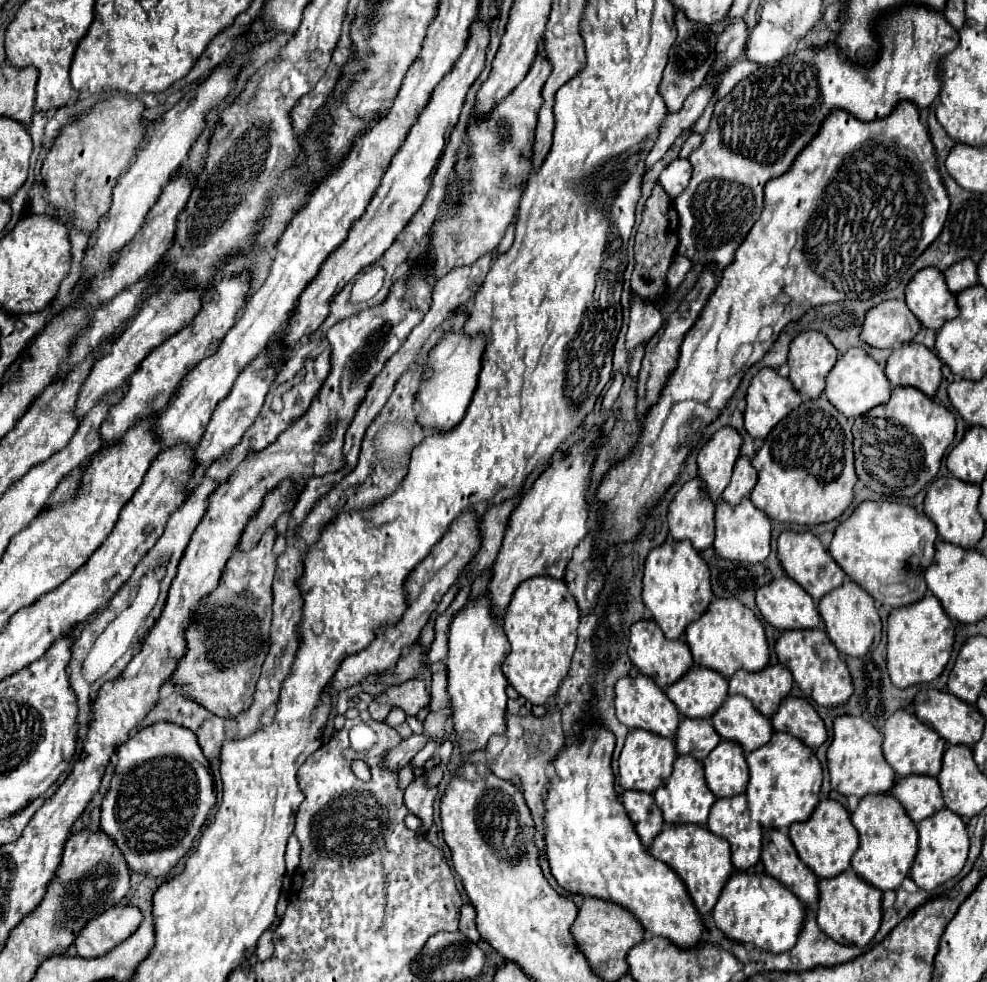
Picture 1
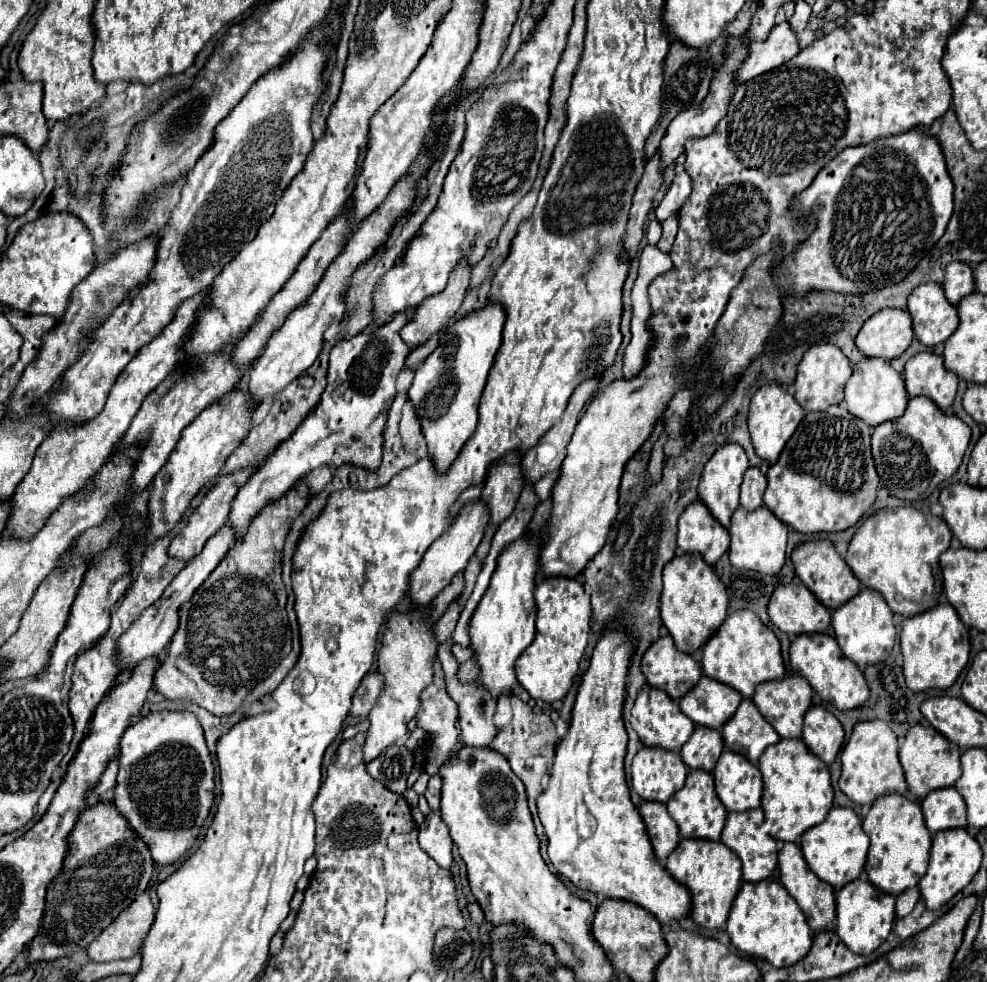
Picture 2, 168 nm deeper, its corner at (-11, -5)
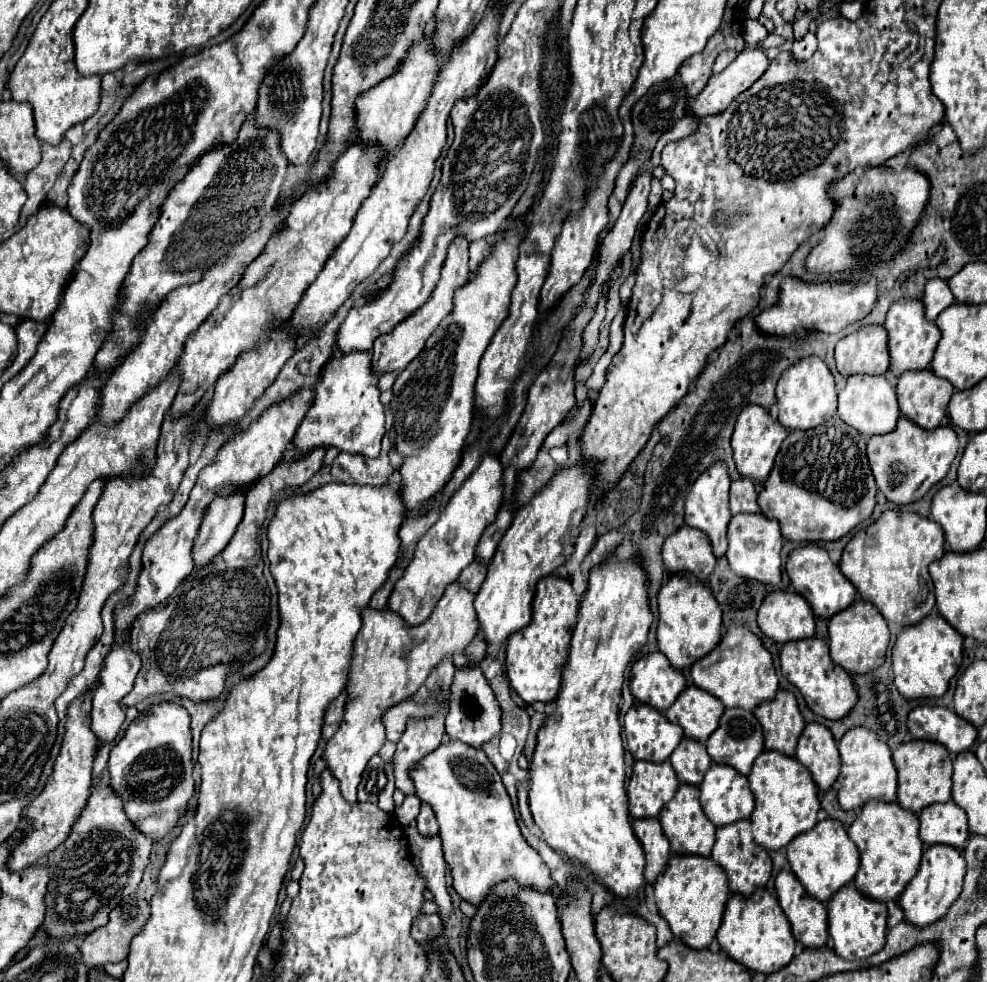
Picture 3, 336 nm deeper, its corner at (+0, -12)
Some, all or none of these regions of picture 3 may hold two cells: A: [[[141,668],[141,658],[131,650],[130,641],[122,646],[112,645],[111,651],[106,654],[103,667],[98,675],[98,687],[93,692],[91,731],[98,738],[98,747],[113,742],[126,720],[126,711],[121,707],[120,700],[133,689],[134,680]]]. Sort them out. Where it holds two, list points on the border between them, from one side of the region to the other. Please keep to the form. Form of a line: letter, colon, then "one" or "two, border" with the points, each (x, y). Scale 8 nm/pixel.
A: one

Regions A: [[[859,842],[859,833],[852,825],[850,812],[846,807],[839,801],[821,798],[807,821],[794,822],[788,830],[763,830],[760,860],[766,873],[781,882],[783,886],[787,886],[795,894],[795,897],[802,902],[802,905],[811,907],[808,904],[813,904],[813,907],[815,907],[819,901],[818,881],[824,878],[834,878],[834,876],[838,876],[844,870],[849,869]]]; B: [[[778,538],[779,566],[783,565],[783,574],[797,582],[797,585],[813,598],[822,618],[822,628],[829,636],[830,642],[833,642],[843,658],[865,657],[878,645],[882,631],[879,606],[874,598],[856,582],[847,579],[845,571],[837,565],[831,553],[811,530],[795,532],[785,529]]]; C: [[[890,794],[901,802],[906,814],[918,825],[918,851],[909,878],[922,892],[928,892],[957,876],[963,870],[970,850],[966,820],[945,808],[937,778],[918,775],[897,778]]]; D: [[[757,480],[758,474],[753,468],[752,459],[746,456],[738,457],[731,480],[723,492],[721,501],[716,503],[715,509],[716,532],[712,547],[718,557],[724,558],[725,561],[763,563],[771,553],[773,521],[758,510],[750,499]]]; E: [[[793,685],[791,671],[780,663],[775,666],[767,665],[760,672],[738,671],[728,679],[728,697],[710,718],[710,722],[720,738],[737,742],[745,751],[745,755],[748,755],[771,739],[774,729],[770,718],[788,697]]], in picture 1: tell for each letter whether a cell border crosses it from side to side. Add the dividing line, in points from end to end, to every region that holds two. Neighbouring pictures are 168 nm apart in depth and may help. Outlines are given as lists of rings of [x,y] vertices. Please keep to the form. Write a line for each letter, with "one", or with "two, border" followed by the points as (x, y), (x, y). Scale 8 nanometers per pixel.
A: two, border (787, 830), (787, 835), (798, 858), (818, 880)
B: two, border (847, 579), (834, 589), (831, 589), (817, 604)
C: two, border (944, 809), (926, 817), (917, 824)
D: two, border (749, 497), (743, 497), (735, 505), (731, 505), (722, 499)
E: two, border (728, 695), (739, 694), (745, 697), (755, 709), (769, 719)

